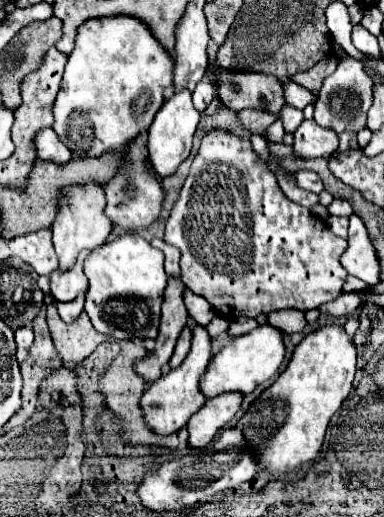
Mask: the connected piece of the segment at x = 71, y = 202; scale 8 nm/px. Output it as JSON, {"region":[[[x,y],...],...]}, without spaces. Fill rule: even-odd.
{"region":[[[98,181],[70,185],[62,189],[62,197],[58,199],[58,215],[50,227],[54,249],[60,259],[60,271],[72,269],[80,249],[96,249],[100,247],[100,243],[108,239],[112,231],[112,221],[104,215],[104,207],[106,207],[106,195],[104,187]]]}

